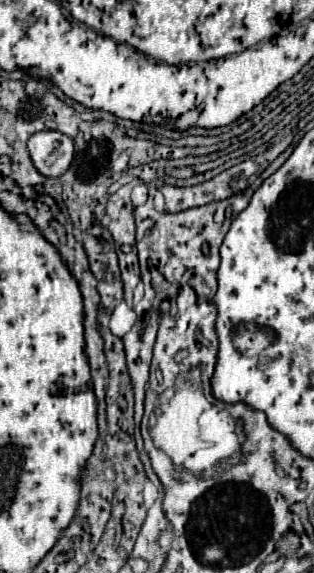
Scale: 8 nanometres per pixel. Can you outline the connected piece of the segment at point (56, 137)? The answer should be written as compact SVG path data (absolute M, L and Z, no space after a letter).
M58 131L34 133L28 141L28 151L34 167L46 177L60 177L74 155L72 139Z

